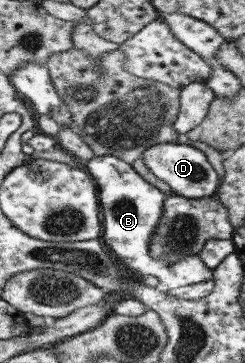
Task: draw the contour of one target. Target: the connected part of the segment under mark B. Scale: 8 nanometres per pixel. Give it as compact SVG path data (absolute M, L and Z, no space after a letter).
M95 155L85 164L85 169L98 184L98 198L103 219L103 233L100 238L110 252L116 256L118 263L122 264L123 268L127 268L128 272L140 278L144 276L156 277L160 288L166 291L213 279L213 270L204 265L200 259L200 253L174 264L152 259L149 240L162 216L166 194L153 184L146 182L130 163L115 156Z

